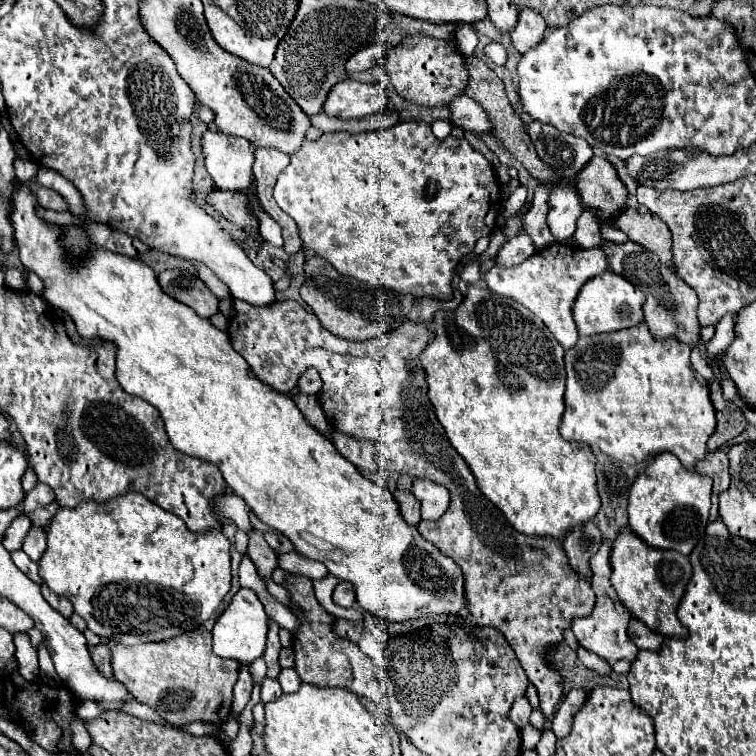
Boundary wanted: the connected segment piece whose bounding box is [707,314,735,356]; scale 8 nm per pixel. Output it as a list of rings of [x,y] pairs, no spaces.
[[[725,314],[719,322],[717,322],[717,332],[715,336],[711,338],[711,342],[707,344],[707,354],[709,356],[719,356],[729,344],[731,344],[731,338],[733,338],[733,314]]]

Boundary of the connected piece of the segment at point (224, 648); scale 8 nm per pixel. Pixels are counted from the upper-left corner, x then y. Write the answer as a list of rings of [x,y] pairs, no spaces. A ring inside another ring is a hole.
[[[241,588],[231,604],[225,608],[225,612],[217,618],[211,634],[213,634],[213,652],[219,658],[231,658],[237,660],[241,666],[249,666],[255,658],[259,658],[265,652],[267,642],[267,624],[269,618],[263,610],[263,604],[257,600],[253,590]]]

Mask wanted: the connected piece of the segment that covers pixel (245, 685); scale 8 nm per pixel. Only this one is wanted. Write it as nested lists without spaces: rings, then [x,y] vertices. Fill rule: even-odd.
[[[249,668],[245,672],[239,672],[239,680],[235,684],[235,700],[233,700],[233,712],[241,714],[245,704],[251,700],[251,690],[253,690],[253,680],[249,674]]]

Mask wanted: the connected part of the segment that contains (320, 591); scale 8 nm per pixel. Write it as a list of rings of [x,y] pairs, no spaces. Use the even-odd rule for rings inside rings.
[[[325,576],[321,580],[313,580],[313,588],[315,588],[315,596],[319,600],[319,604],[329,610],[329,614],[333,614],[335,618],[345,618],[347,610],[345,608],[339,608],[335,606],[335,602],[331,600],[331,594],[333,594],[333,588],[339,584],[339,580],[335,576]]]

